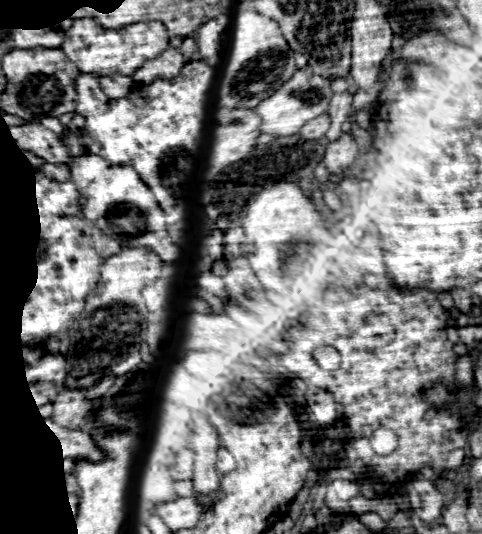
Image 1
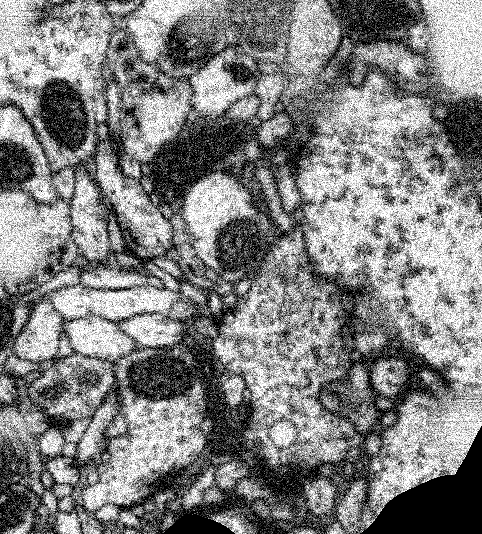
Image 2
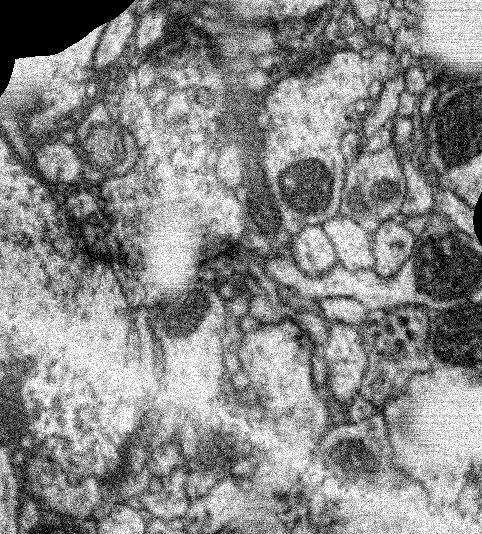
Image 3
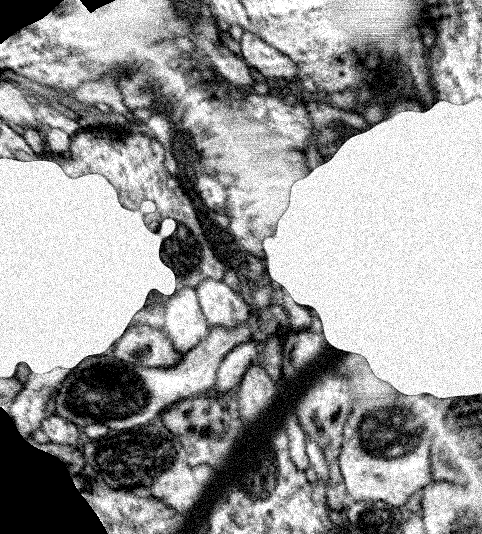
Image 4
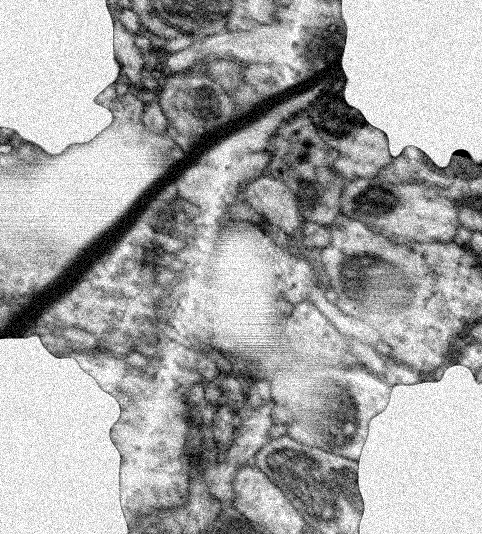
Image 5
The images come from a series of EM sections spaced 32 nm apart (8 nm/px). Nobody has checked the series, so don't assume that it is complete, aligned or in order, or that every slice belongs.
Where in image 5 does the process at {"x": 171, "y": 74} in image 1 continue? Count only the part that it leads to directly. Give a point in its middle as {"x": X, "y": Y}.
{"x": 469, "y": 361}

